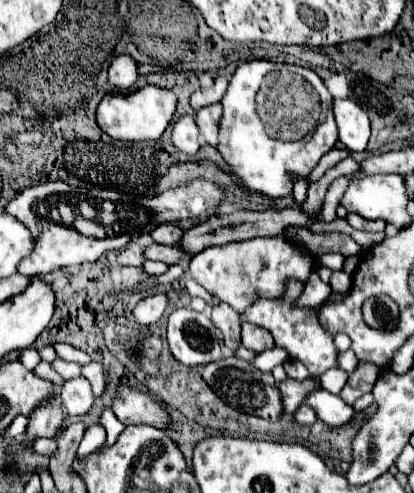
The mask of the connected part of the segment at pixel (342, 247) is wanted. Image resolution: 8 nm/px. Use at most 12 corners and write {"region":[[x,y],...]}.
{"region":[[294,227],[284,237],[296,237],[312,255],[358,255],[360,245],[342,233],[310,233]]}

